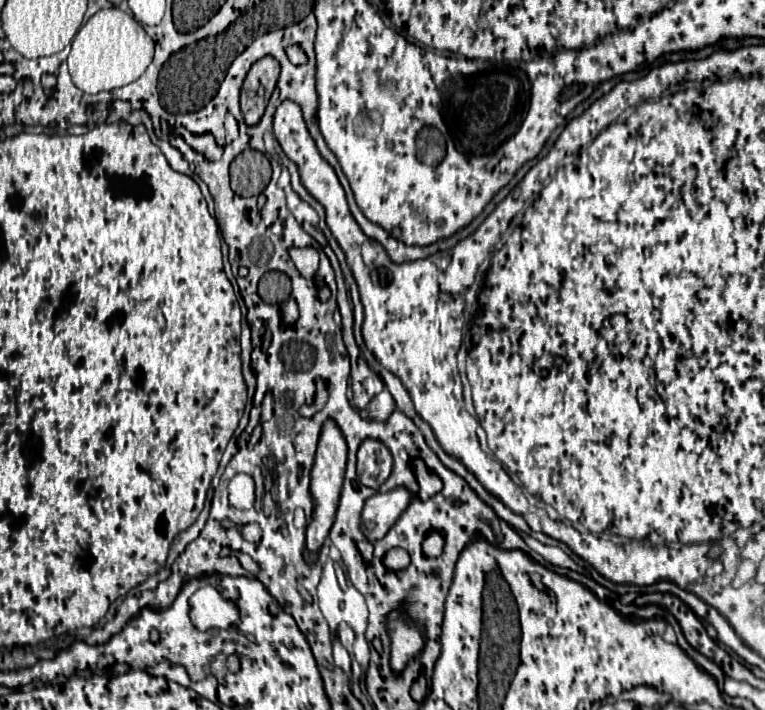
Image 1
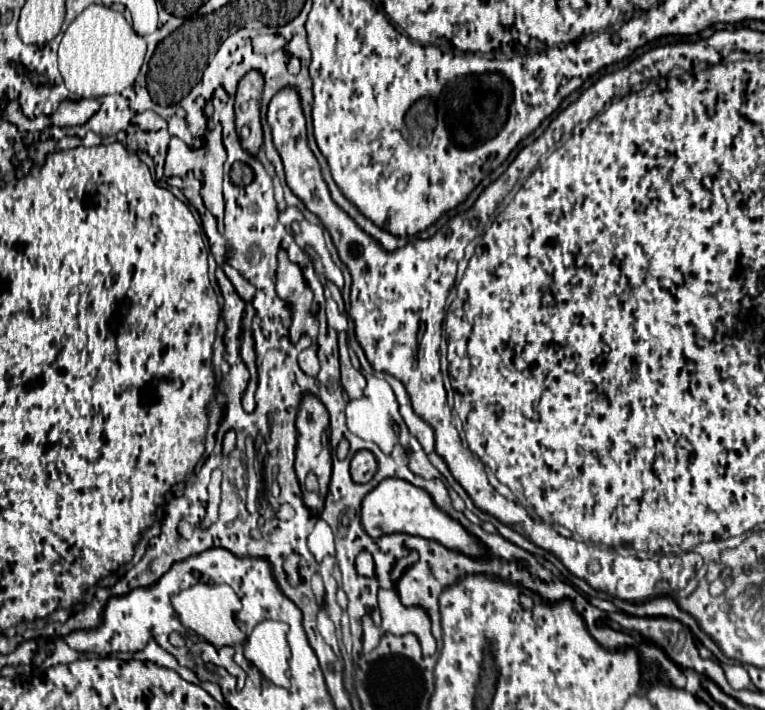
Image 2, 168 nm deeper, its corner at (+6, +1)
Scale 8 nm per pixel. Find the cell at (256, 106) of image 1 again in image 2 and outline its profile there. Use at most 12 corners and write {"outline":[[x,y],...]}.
{"outline":[[248,71],[236,93],[236,131],[252,155],[262,145],[264,77]]}

